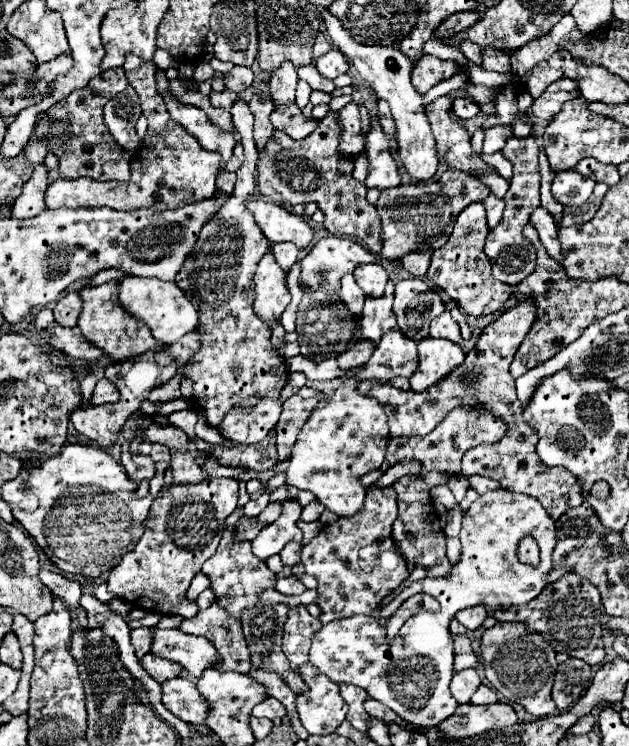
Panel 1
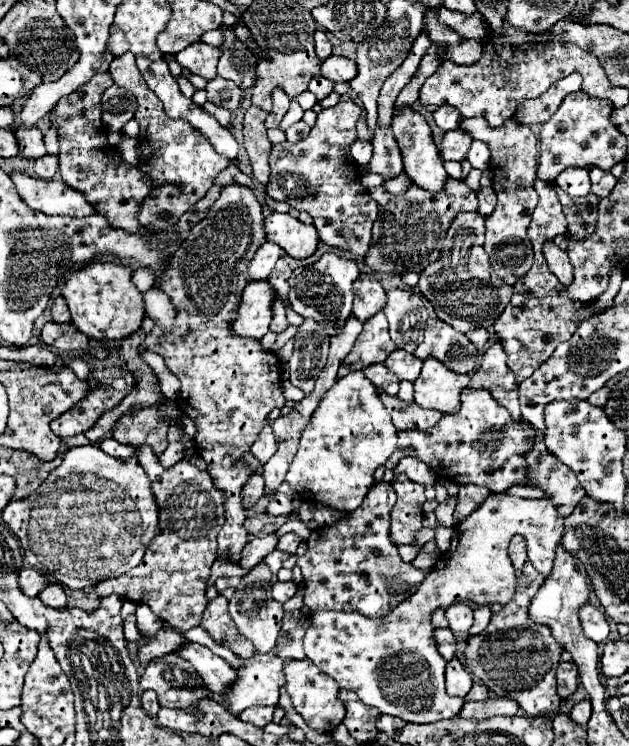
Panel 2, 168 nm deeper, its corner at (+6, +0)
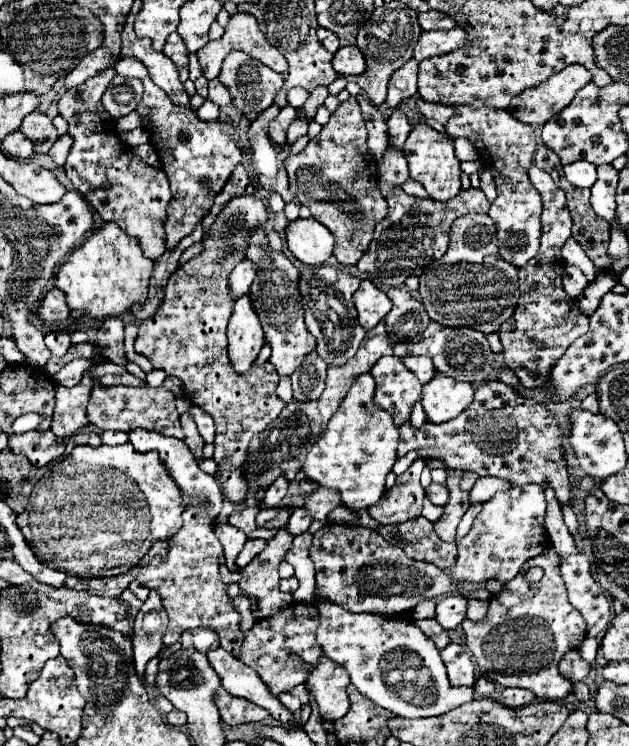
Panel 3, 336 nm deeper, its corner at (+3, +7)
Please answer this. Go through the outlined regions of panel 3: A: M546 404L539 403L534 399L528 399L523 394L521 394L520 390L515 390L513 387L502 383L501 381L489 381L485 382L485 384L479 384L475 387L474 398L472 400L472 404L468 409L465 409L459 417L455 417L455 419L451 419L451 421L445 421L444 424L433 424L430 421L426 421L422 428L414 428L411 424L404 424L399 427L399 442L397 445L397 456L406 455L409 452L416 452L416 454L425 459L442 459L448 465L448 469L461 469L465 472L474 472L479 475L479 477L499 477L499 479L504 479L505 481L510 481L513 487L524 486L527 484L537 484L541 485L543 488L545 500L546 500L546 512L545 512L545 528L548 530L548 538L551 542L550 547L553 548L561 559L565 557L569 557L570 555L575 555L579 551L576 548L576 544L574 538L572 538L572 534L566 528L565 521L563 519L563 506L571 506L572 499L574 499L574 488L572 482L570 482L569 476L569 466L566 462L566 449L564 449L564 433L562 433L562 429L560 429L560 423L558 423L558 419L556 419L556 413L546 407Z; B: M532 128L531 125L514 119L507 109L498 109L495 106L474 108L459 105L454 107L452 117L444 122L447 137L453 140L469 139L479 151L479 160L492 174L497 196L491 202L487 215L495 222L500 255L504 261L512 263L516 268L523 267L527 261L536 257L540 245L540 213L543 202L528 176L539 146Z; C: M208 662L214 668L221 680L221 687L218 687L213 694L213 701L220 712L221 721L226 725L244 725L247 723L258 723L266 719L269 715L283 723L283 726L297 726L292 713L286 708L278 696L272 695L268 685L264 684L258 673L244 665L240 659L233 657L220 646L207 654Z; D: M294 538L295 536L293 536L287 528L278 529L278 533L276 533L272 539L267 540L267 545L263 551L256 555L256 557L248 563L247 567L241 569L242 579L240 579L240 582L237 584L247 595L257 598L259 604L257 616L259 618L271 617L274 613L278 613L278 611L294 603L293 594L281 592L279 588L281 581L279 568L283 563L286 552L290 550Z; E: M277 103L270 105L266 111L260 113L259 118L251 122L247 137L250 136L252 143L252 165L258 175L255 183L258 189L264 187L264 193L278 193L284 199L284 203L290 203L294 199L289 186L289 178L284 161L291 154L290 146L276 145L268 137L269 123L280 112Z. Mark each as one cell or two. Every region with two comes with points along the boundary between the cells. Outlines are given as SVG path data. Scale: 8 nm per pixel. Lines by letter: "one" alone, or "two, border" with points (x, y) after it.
A: two, border (540, 484), (547, 482), (553, 489), (557, 501), (562, 506)
B: one
C: two, border (221, 686), (235, 696), (251, 700), (269, 714)
D: one
E: one

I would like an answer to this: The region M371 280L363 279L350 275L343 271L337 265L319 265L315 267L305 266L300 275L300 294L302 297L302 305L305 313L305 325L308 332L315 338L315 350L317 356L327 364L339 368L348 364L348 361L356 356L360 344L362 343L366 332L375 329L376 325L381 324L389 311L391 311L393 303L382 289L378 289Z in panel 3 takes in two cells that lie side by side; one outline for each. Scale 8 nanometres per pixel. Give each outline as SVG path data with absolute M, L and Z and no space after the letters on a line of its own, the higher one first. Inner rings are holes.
M337 265L305 266L300 275L300 294L305 313L305 325L315 338L317 356L327 364L339 368L356 356L366 330L358 322L353 296L361 280Z
M363 279L359 289L353 296L354 304L358 312L358 322L366 332L375 329L376 325L381 324L393 303L382 289L378 289L371 280Z

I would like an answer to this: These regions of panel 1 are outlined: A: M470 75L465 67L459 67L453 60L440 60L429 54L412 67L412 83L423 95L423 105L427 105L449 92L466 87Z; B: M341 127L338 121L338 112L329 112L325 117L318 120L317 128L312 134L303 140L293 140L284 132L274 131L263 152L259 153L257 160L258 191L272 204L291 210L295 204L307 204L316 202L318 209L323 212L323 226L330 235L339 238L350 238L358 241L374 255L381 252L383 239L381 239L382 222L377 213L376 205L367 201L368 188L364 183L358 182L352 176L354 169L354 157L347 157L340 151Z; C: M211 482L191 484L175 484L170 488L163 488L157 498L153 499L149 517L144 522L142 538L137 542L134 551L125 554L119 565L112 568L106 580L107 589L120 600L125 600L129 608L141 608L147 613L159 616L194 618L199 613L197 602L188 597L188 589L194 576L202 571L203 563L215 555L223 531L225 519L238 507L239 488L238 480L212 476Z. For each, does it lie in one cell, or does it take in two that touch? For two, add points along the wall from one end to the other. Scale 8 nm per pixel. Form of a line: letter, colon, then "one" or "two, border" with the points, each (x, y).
A: two, border (459, 67), (451, 76), (440, 80), (423, 95)
B: one
C: one

